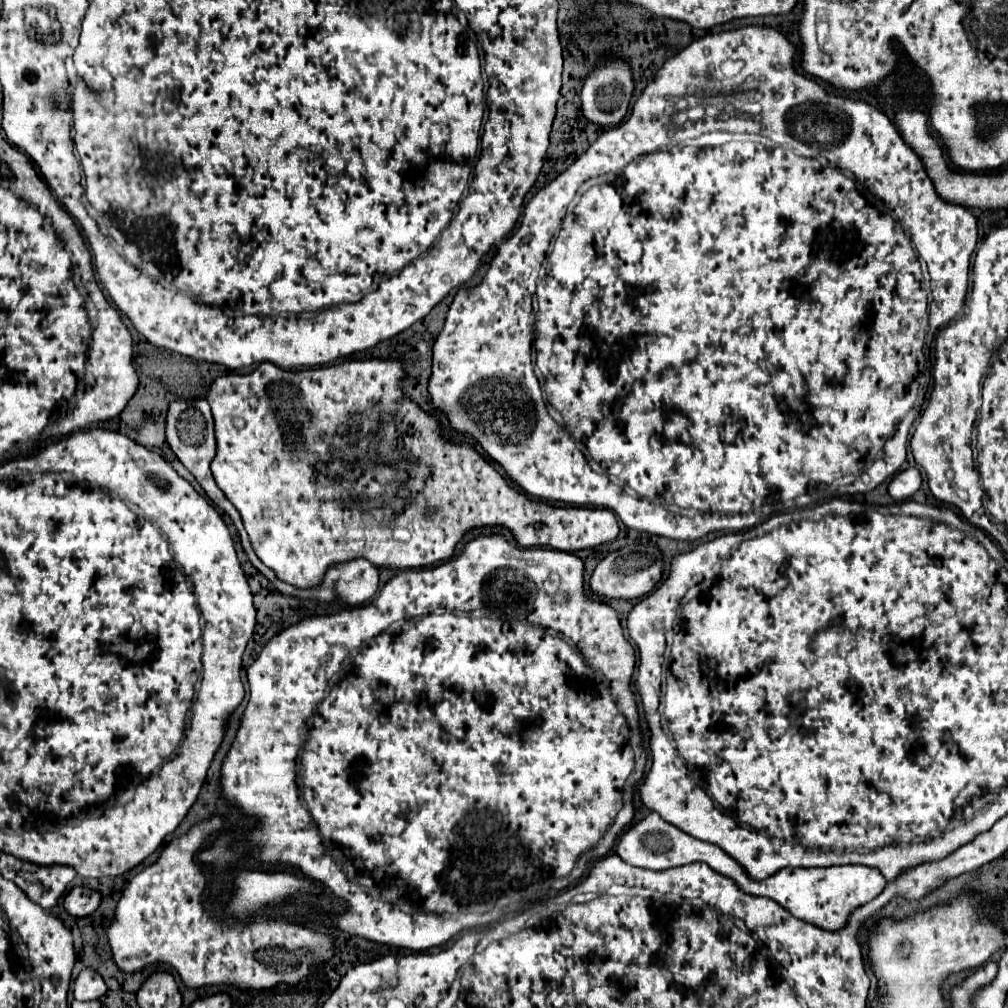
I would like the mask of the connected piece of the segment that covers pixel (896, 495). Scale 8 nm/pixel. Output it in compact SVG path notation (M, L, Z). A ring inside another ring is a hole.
M908 468L908 470L902 470L898 472L892 482L888 484L888 494L896 500L896 502L904 502L908 498L912 498L918 488L922 484L922 478L920 478L920 472L918 468Z

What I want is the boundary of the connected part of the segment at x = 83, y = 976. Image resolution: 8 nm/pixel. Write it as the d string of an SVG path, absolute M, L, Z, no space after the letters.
M84 968L74 982L76 1000L96 1000L106 992L104 978L94 968Z

